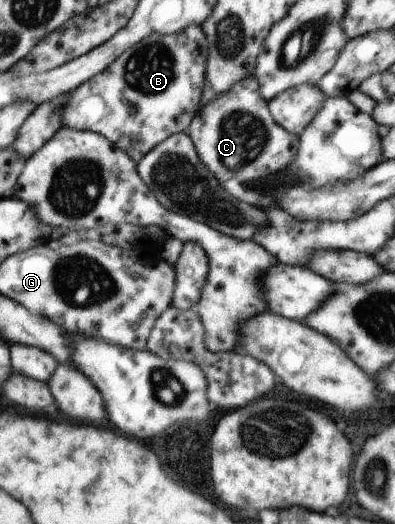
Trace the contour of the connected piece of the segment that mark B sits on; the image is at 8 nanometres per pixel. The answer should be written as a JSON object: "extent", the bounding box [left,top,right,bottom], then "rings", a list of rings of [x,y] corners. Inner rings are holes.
{"extent":[61,25,208,163],"rings":[[[190,25],[176,34],[151,34],[126,49],[102,72],[78,85],[61,107],[61,125],[102,135],[137,163],[170,135],[188,130],[201,108],[201,88],[204,86],[206,65],[208,47],[204,29],[198,25]]]}

